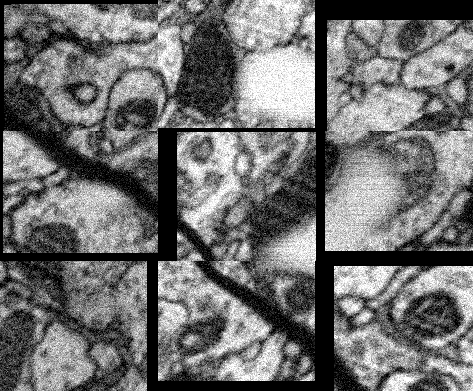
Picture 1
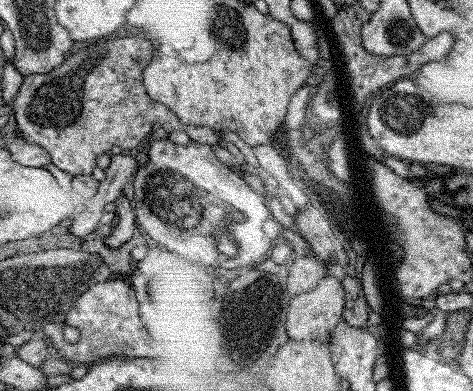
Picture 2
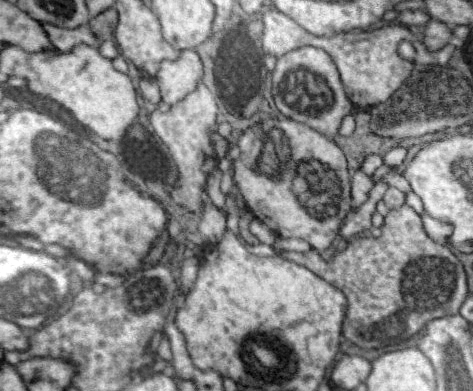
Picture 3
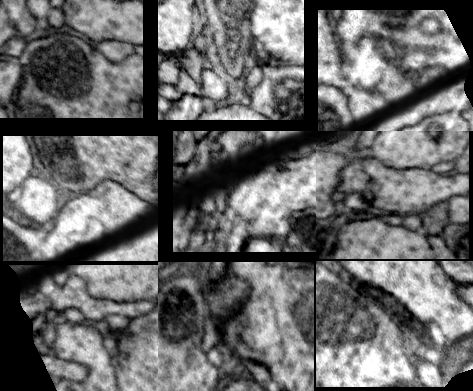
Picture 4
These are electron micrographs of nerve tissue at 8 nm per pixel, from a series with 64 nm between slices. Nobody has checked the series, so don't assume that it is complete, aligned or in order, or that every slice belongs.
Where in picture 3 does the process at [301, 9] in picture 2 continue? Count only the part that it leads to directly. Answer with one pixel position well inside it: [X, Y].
[188, 389]

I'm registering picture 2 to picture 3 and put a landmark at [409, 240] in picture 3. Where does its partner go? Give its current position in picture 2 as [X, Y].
[77, 143]

